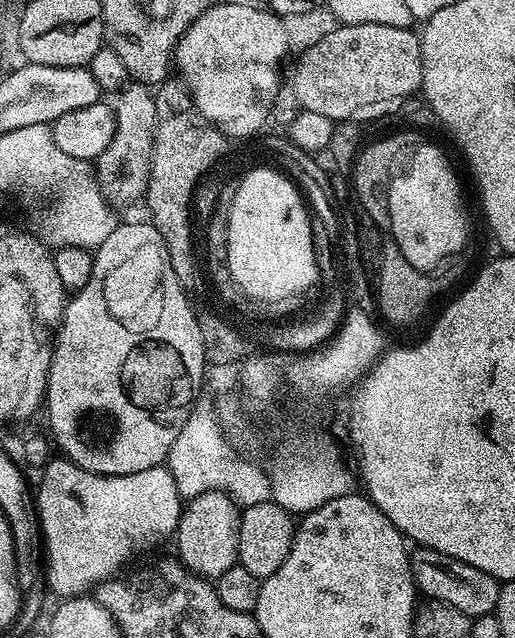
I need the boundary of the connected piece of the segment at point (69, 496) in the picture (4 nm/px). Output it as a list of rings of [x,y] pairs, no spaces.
[[[66,457],[51,458],[44,465],[44,477],[37,487],[34,502],[40,516],[41,536],[45,552],[45,580],[49,590],[72,597],[81,594],[86,587],[111,578],[122,563],[134,552],[176,532],[184,503],[178,493],[177,482],[167,466],[146,469],[126,475],[102,475],[90,473]]]

